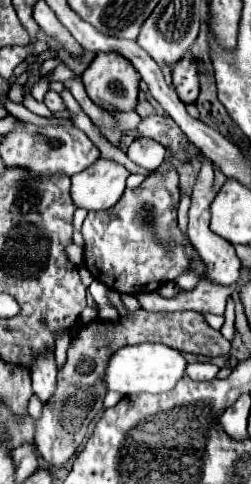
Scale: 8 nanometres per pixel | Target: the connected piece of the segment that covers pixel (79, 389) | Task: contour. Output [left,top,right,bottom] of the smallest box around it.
[34,309,230,465]

